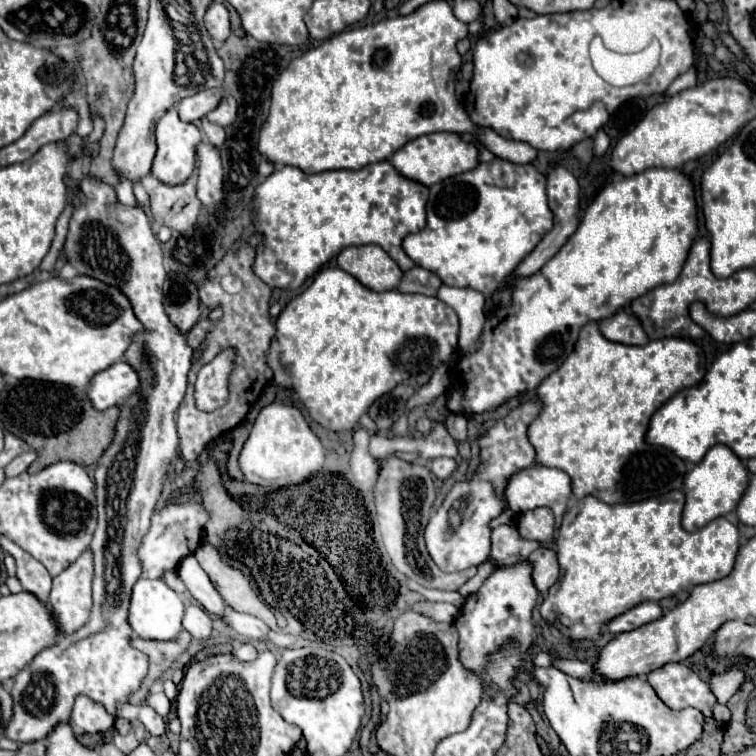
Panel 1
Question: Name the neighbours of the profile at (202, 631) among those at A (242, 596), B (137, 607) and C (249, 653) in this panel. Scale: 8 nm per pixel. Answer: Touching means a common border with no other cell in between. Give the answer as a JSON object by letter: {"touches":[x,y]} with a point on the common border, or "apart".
{"A":"apart","B":{"touches":[183,616]},"C":"apart"}

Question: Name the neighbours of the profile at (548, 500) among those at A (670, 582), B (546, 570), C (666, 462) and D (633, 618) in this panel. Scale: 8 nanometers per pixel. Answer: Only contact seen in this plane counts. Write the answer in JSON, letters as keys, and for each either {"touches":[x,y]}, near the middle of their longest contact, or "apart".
{"A":{"touches":[565,511]},"B":"apart","C":{"touches":[564,472]},"D":"apart"}

